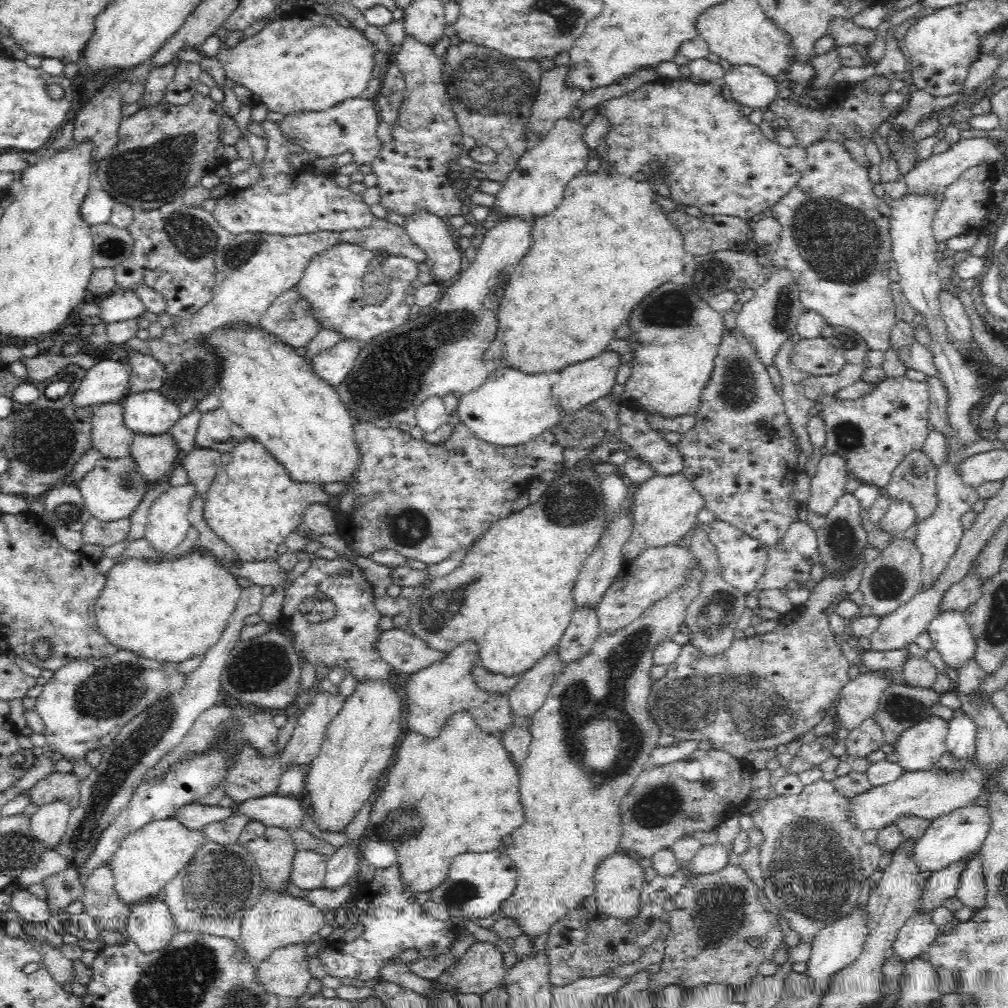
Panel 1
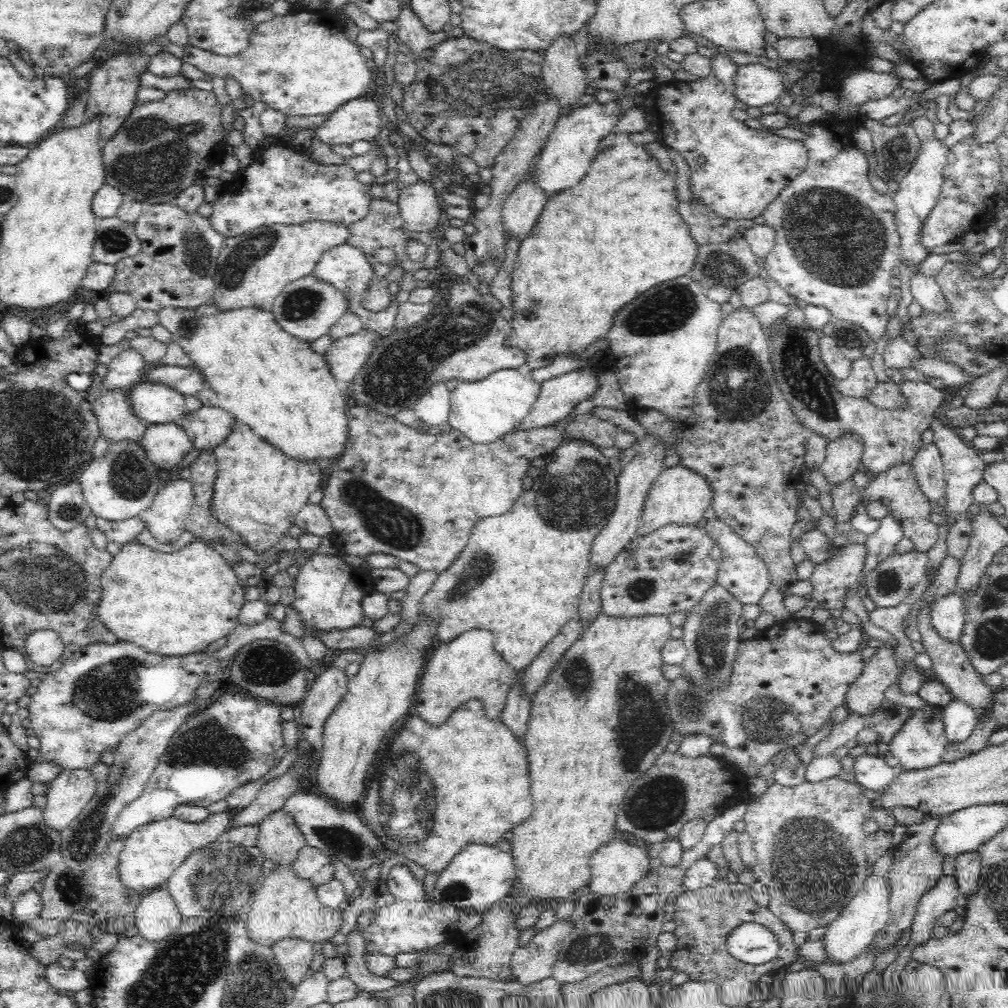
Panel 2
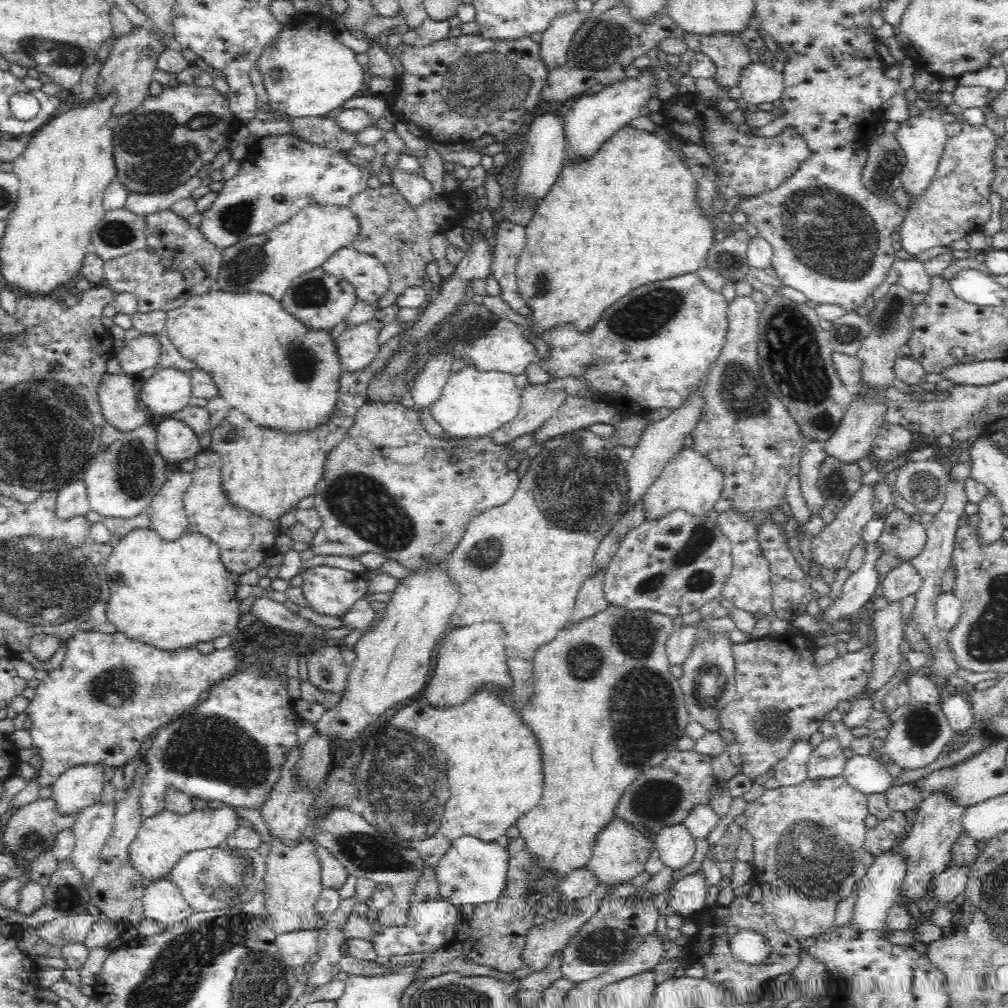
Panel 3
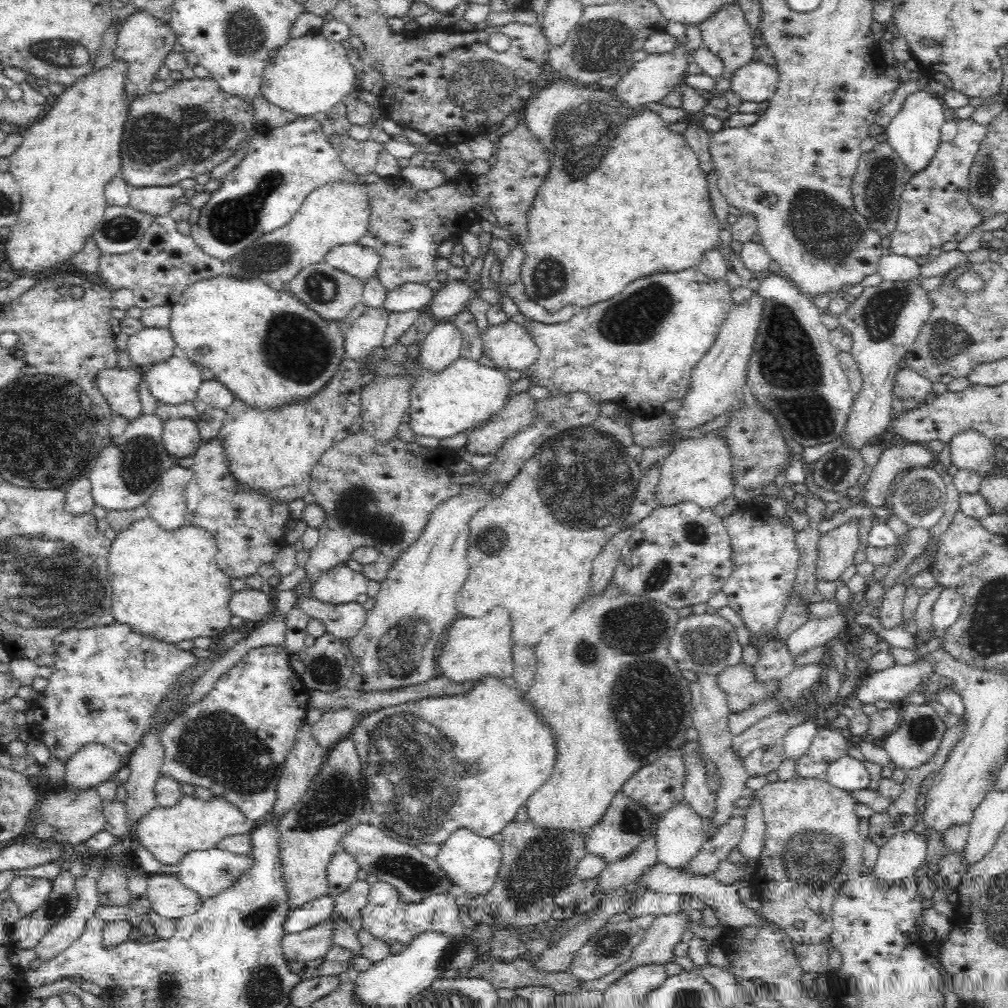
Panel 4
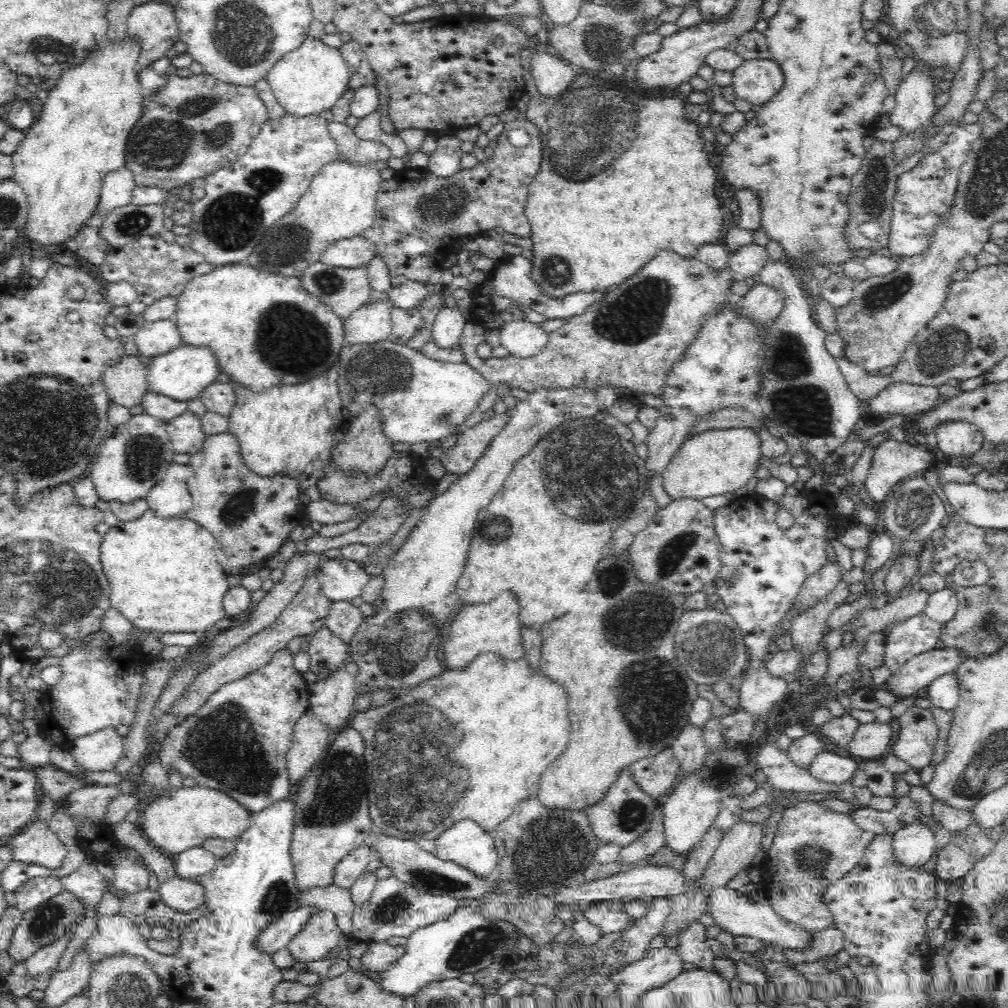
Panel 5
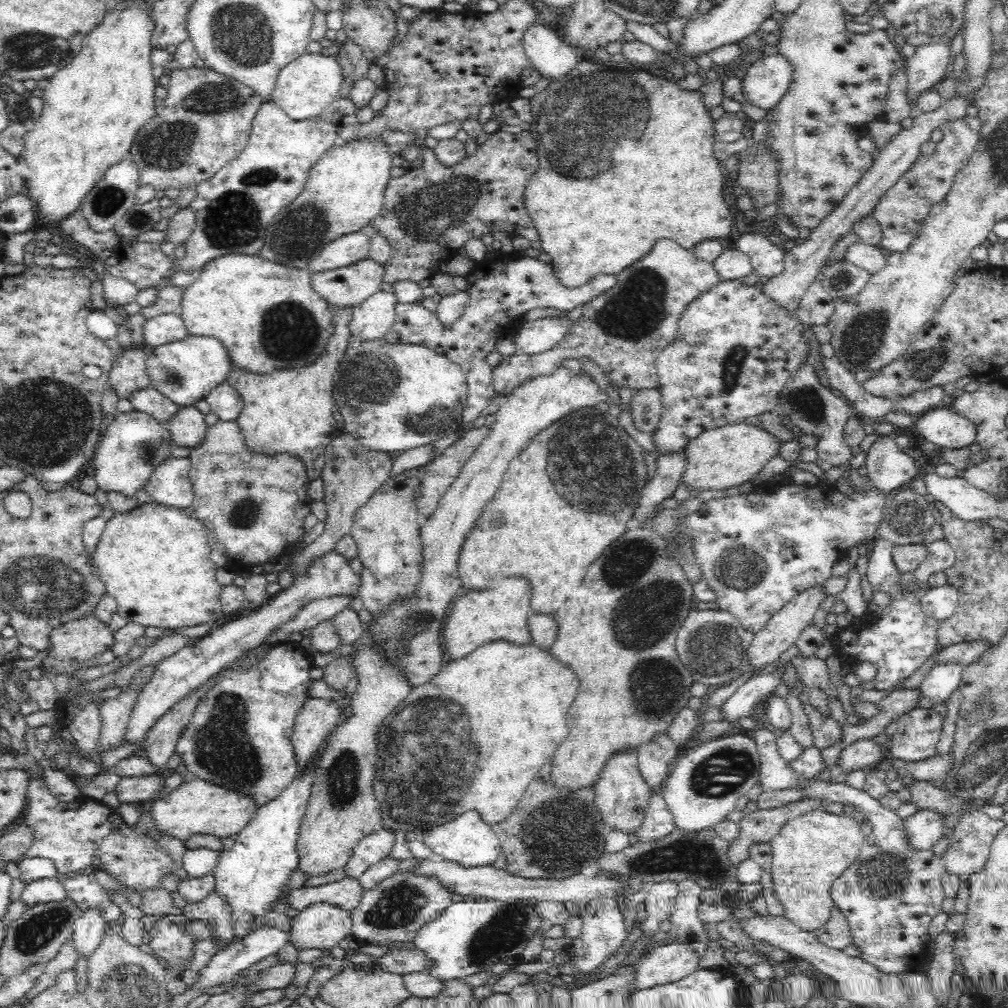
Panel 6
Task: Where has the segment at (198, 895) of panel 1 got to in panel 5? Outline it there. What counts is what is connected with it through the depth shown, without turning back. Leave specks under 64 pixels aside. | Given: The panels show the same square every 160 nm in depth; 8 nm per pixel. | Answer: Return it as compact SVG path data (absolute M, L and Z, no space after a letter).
M202 846L188 848L188 850L181 852L173 859L178 877L186 881L209 875L216 868L218 861L217 856L214 856L213 852L207 851Z

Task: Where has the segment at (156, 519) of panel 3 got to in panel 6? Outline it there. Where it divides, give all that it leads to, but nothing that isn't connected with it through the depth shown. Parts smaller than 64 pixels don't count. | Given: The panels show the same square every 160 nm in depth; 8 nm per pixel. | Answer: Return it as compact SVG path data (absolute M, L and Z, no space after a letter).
M172 455L164 463L161 463L144 487L153 502L166 507L187 509L193 503L193 485L190 483L192 466L190 458L176 458Z

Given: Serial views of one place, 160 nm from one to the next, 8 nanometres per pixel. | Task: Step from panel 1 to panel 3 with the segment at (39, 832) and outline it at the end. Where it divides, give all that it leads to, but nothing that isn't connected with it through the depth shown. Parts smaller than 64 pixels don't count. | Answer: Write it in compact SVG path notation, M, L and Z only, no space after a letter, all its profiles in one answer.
M76 764L65 770L52 786L58 812L74 814L100 803L106 782L105 764Z

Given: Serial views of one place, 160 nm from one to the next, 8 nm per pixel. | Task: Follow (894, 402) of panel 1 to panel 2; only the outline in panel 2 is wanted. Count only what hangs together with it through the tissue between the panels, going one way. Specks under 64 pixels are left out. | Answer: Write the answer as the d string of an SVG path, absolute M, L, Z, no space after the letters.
M790 303L787 308L786 314L774 321L773 325L768 328L767 338L769 340L769 359L772 363L776 384L782 391L785 400L789 402L795 418L806 430L822 436L828 443L841 439L846 434L852 434L858 438L863 445L864 466L866 466L868 474L872 472L872 474L882 475L882 472L894 468L894 466L910 463L921 448L921 436L930 427L933 413L937 411L942 402L942 390L932 387L932 384L927 382L902 382L898 388L908 402L906 410L884 410L871 405L867 400L842 395L837 389L838 380L829 373L819 355L819 340L822 338L822 331L813 328L807 322L803 308L798 304Z

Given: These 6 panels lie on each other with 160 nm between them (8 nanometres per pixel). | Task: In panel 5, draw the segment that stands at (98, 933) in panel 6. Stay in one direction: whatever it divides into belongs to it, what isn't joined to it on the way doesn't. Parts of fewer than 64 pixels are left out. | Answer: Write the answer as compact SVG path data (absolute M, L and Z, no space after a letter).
M88 940L84 941L78 952L72 958L68 970L63 974L53 973L45 988L43 1000L45 1006L58 1006L66 999L86 993L88 976L92 973L90 955L88 955Z

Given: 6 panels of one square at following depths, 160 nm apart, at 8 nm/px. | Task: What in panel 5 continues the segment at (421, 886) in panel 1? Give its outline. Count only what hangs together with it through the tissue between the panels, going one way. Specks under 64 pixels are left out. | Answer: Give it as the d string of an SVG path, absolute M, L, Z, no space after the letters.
M482 652L470 664L466 664L460 670L448 668L442 671L441 675L410 688L387 705L377 709L370 708L366 712L355 713L351 716L348 725L356 729L365 742L367 793L369 796L369 813L373 820L372 827L381 828L385 835L394 838L400 836L402 839L410 840L436 839L447 828L464 819L472 819L486 832L492 833L499 824L502 824L502 821L505 821L514 812L516 804L520 800L526 799L532 786L540 780L540 774L546 770L546 766L550 762L554 762L564 752L568 738L570 738L570 722L568 722L568 712L566 712L566 690L560 684L546 680L546 676L542 676L538 667L531 666L525 657L507 662L490 652Z

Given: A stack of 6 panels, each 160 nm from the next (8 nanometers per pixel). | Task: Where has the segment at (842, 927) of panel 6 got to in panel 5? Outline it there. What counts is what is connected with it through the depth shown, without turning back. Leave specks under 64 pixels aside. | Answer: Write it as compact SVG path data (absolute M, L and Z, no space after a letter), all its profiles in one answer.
M832 924L825 931L816 932L813 935L814 942L812 948L801 952L800 950L783 950L785 960L790 963L796 962L815 962L821 957L836 955L844 949L844 935L838 930L836 925Z

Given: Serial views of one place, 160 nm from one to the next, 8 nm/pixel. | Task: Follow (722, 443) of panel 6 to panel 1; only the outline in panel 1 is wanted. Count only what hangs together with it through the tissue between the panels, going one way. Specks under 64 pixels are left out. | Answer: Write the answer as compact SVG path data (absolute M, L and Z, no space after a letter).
M655 474L637 486L631 498L632 532L623 548L623 560L629 562L649 547L676 544L699 524L696 517L705 506L704 497L684 474Z

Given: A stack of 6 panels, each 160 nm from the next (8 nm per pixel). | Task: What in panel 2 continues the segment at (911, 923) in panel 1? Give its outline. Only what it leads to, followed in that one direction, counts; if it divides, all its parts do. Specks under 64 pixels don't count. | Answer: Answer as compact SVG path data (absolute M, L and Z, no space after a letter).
M943 875L934 888L922 896L918 904L918 910L911 925L912 942L920 945L930 940L936 920L942 914L956 908L959 896L958 881L955 880L955 876Z

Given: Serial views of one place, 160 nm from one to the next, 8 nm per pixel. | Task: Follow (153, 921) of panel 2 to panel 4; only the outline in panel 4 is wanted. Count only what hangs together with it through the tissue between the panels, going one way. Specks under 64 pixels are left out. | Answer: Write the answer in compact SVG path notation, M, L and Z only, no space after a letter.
M171 874L151 875L146 890L147 900L151 903L151 911L170 919L182 919L184 916L195 914L200 907L201 900L190 888L184 887L180 880Z

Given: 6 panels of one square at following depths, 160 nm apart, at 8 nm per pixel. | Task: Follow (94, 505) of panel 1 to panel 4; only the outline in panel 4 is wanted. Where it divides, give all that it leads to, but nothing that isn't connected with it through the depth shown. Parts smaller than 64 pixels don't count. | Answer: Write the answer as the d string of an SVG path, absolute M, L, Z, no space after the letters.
M141 415L129 422L121 436L111 439L85 475L90 480L96 504L107 512L128 511L154 494L163 477L175 466L162 439L163 428L164 422L158 416Z

